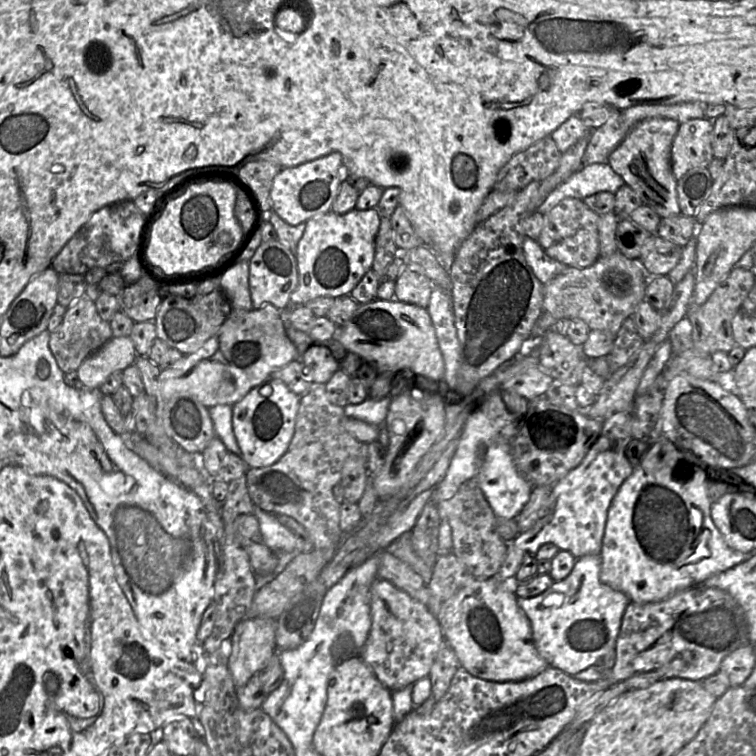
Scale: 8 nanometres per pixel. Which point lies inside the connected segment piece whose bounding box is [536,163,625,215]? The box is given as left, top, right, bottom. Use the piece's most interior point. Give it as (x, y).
(590, 179)

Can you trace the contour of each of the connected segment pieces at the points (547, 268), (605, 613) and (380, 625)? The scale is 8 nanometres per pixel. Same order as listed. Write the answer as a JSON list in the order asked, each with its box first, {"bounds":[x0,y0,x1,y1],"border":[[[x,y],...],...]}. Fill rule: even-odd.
[{"bounds":[523,236,568,284],"border":[[[528,236],[523,241],[523,252],[526,262],[543,284],[561,274],[568,267],[549,257],[537,240]]]},{"bounds":[517,555,630,676],"border":[[[600,555],[583,556],[581,558],[576,559],[571,573],[565,579],[554,582],[542,594],[531,598],[517,598],[519,607],[523,610],[523,612],[529,619],[532,629],[534,645],[538,653],[547,661],[549,667],[560,669],[570,676],[574,676],[575,674],[581,672],[582,670],[585,670],[586,668],[592,666],[595,662],[601,659],[606,653],[608,653],[611,650],[615,650],[615,643],[619,633],[622,616],[627,605],[630,602],[628,597],[624,593],[613,590],[612,588],[603,584],[600,581],[599,578],[600,567],[601,567]]]},{"bounds":[359,577,444,692],"border":[[[379,577],[371,585],[370,604],[371,629],[359,655],[377,679],[393,692],[429,676],[444,642],[436,617],[425,605]]]}]

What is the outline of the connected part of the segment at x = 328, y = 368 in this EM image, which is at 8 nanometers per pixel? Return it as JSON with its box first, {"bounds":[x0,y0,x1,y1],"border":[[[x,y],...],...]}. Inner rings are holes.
{"bounds":[301,342,339,384],"border":[[[314,342],[301,357],[302,376],[312,384],[326,384],[339,370],[337,360],[325,343]]]}

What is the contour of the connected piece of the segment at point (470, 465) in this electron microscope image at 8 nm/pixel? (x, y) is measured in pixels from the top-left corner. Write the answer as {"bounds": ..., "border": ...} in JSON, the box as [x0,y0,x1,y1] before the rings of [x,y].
{"bounds":[430,389,533,519],"border":[[[502,389],[491,391],[477,401],[467,414],[455,453],[430,500],[438,504],[453,497],[463,483],[475,482],[497,519],[515,519],[533,490],[516,471],[510,455],[510,439],[515,423],[516,416],[503,403]]]}

